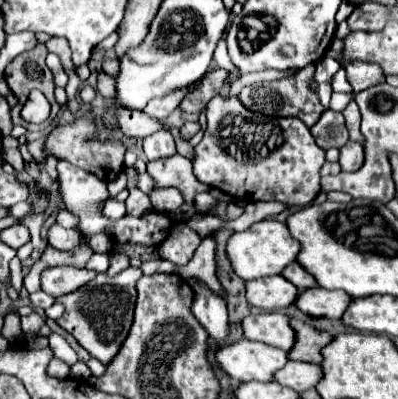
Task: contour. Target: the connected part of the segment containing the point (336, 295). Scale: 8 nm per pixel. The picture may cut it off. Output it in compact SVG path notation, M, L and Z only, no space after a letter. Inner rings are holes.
M312 287L298 295L296 307L310 317L340 319L344 315L346 307L350 305L350 301L352 301L352 297L348 297L348 293Z

